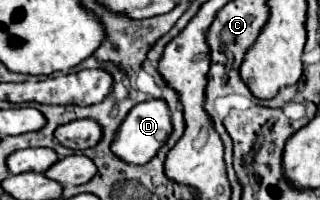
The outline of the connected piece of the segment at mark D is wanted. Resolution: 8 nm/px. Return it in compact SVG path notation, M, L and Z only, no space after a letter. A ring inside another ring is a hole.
M150 99L150 101L138 103L128 113L128 117L122 121L122 125L118 129L118 135L112 143L112 151L126 163L144 165L152 157L156 157L160 147L168 141L170 133L172 133L172 119L170 119L170 109L168 109L166 101L164 99Z

